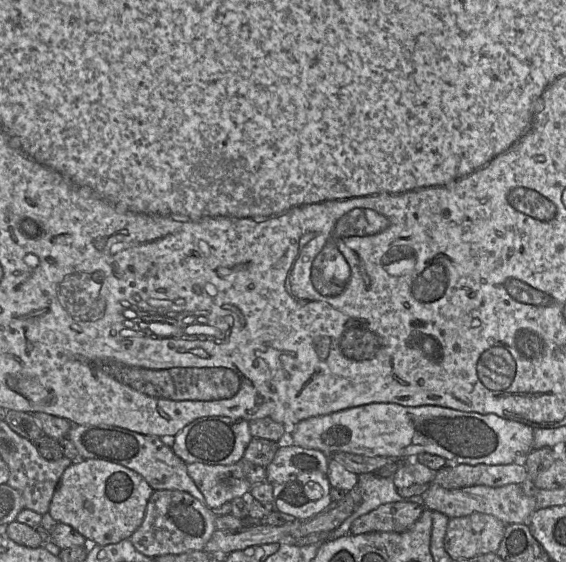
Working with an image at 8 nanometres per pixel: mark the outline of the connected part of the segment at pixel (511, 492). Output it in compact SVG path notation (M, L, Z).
M432 483L429 489L421 495L424 499L424 507L430 511L440 512L449 519L465 517L472 513L492 515L504 524L526 524L531 515L536 511L534 498L528 496L522 485L508 484L501 487L471 486L455 490L447 490Z

